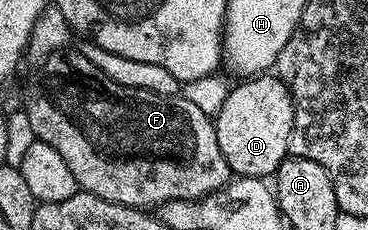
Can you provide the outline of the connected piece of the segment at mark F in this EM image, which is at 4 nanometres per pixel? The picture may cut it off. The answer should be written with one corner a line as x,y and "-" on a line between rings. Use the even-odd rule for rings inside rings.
58,51
39,61
37,68
40,69
37,70
36,77
33,78
32,85
28,88
28,124
32,127
31,135
35,139
54,146
54,150
58,150
58,154
62,154
62,162
66,162
66,166
70,166
70,174
74,174
77,185
83,191
94,194
98,198
106,198
106,202
114,202
127,208
156,210
166,202
201,200
203,196
219,192
225,184
229,183
228,163
222,154
222,146
218,146
216,126
209,113
198,110
198,106
194,106
194,102
190,102
183,94
163,96
157,92
151,92
149,88
130,88
127,84
102,74
102,70
98,66
94,66
94,62
90,62
83,51
72,51

